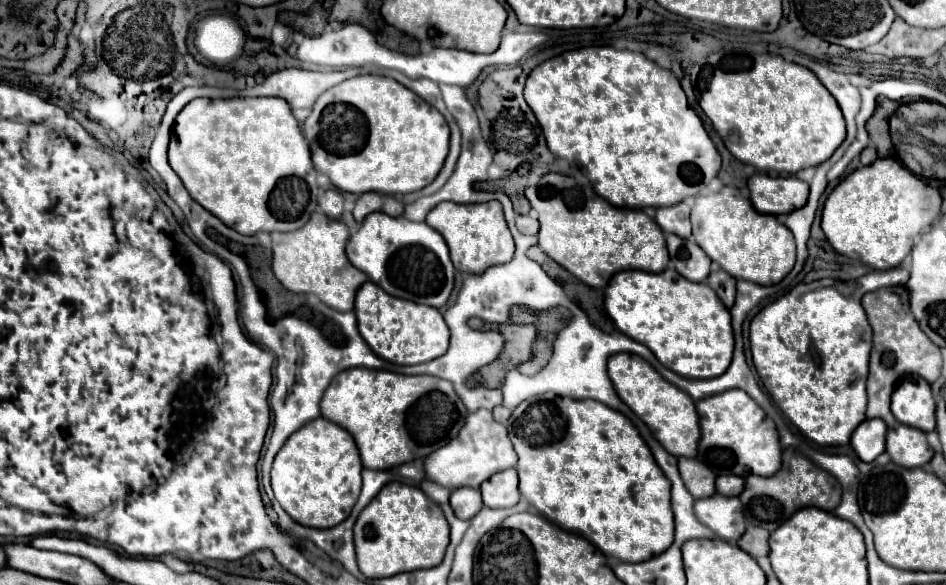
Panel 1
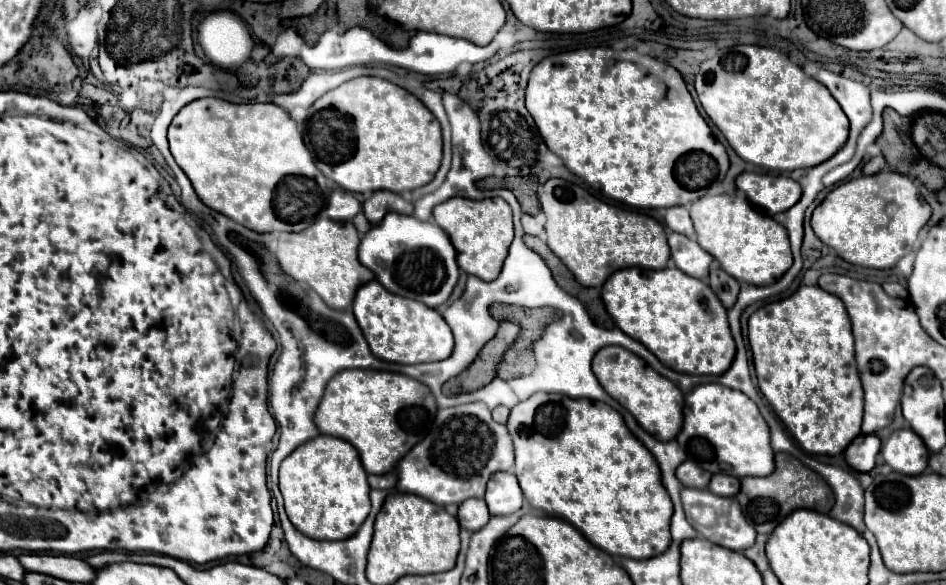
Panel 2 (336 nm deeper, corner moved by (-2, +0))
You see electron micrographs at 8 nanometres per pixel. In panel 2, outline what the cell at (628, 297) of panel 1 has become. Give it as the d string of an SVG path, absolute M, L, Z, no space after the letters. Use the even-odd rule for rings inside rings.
M676 267L670 269L620 269L602 287L608 315L628 335L646 345L666 367L688 375L720 375L736 355L726 309L714 291Z

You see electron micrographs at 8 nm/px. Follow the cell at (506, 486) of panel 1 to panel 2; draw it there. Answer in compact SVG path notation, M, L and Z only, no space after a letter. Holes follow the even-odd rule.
M494 473L486 489L486 505L490 515L510 515L522 507L522 489L512 473Z

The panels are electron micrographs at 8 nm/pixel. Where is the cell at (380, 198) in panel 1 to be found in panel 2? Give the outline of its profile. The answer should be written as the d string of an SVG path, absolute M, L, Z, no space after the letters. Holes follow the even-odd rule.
M376 191L370 199L364 201L364 213L368 217L370 223L378 223L382 221L382 217L386 213L404 213L404 215L412 215L414 213L414 205L404 201L400 195L390 193L390 191Z

